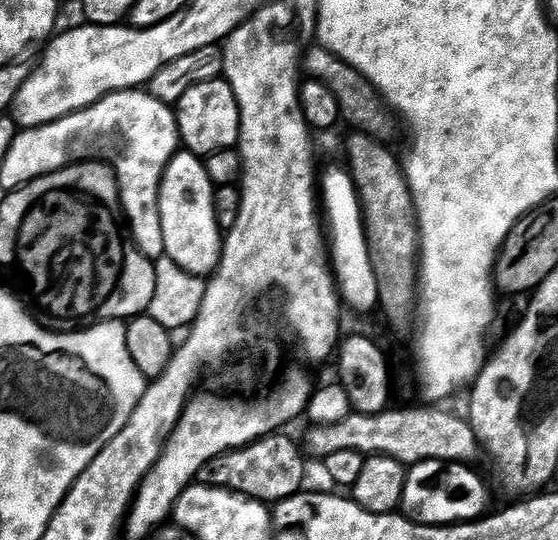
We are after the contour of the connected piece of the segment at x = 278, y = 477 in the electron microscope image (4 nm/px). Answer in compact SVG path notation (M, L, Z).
M272 433L247 447L236 447L234 451L226 451L223 455L213 457L200 469L197 479L200 484L207 487L223 488L249 498L258 499L266 505L280 503L291 495L300 494L304 490L303 484L303 455L299 447L284 433Z

